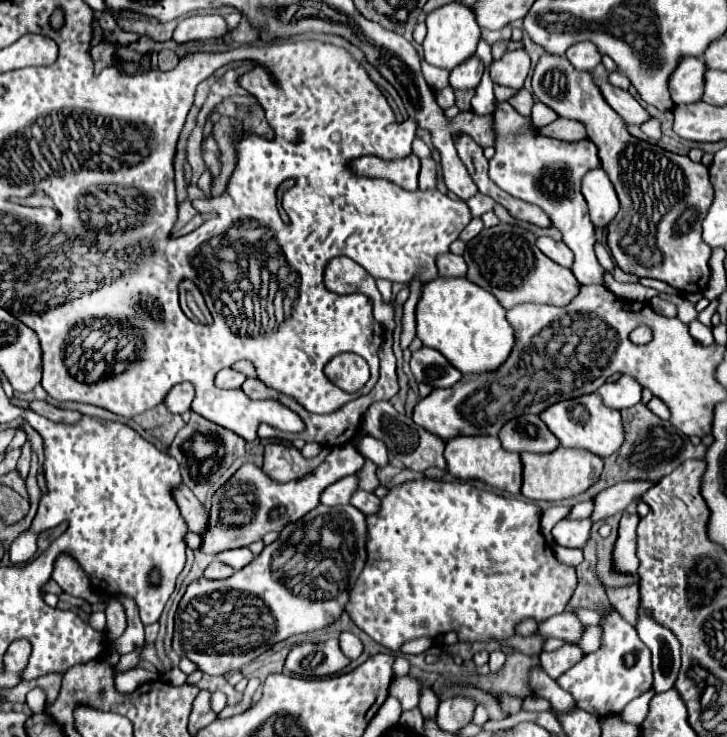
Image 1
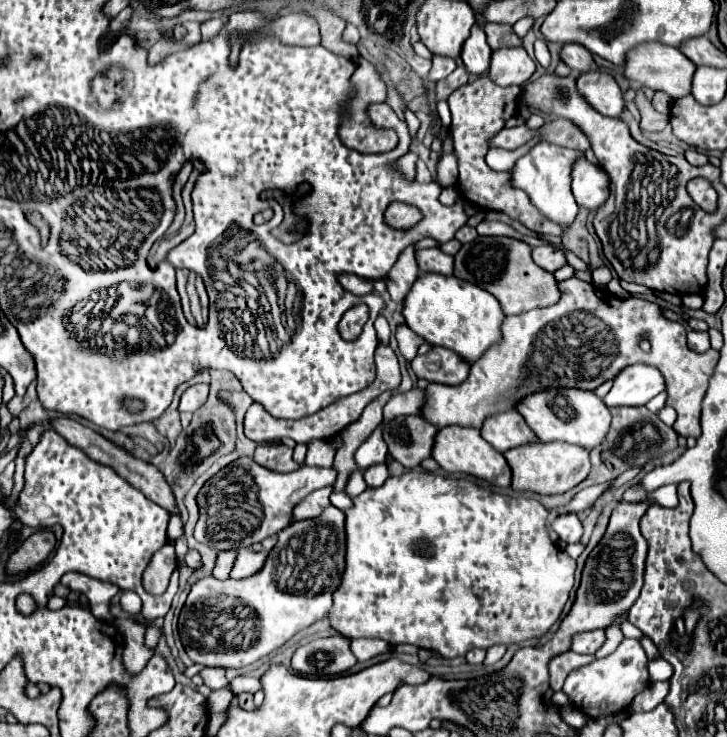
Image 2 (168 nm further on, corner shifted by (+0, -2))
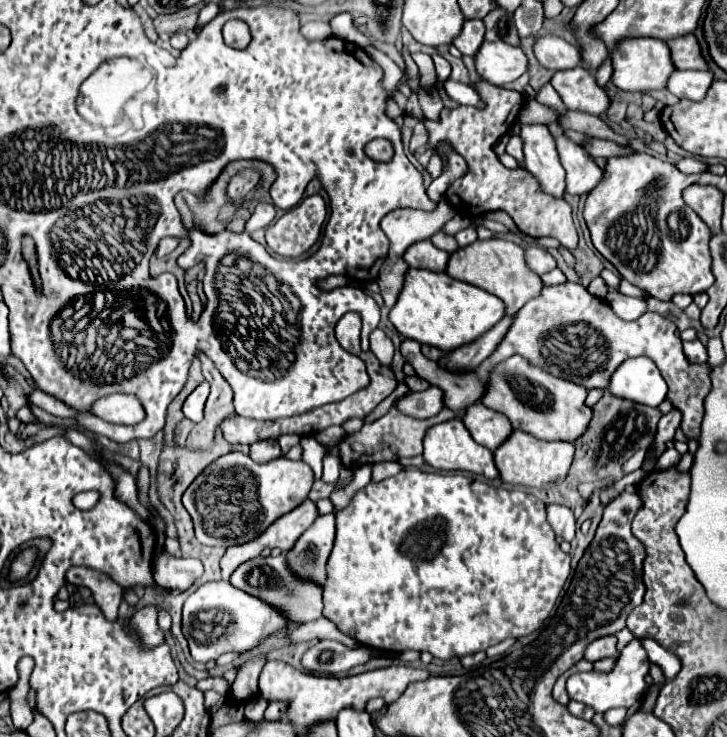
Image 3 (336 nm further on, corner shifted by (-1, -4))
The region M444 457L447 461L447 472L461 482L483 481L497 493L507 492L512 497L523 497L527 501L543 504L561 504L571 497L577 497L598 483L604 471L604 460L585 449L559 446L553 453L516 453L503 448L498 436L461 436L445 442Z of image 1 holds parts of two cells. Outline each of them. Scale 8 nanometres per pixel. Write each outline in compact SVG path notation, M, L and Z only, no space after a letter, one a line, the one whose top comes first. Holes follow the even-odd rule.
M461 436L445 442L444 457L447 461L447 472L461 482L483 481L497 493L507 492L512 497L521 497L522 461L520 453L510 452L503 448L498 436Z
M559 446L553 453L521 453L522 486L521 497L527 501L543 504L561 504L571 497L577 497L598 483L604 471L604 460L585 449Z

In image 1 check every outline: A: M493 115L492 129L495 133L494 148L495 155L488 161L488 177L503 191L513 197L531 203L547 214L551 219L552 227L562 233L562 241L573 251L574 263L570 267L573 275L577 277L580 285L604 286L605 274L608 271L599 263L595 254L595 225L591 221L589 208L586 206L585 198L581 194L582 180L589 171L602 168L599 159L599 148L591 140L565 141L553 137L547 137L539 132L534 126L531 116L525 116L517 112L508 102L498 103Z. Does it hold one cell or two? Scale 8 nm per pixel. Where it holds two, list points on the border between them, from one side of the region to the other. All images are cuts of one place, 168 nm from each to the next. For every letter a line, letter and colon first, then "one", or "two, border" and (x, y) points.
A: one

